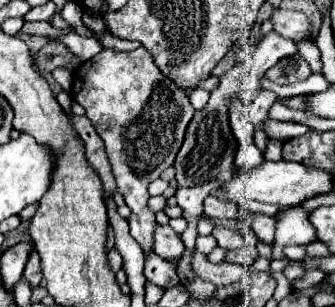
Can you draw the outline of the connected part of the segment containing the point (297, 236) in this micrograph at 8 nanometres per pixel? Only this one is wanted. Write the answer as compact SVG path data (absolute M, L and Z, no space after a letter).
M301 205L283 207L275 215L275 241L273 241L273 255L281 257L283 247L287 245L309 245L317 241L313 225L309 223L309 211Z

